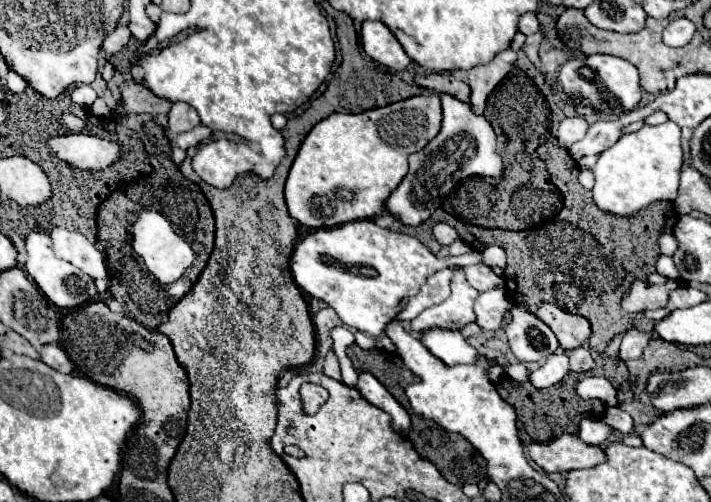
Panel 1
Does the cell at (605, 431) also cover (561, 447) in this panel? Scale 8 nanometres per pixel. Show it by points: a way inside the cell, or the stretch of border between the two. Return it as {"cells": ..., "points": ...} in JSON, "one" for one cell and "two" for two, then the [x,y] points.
{"cells":"two","points":[[576,434],[578,435],[578,438],[580,438],[580,440],[584,441],[584,444],[589,444],[592,446],[603,446]]}

